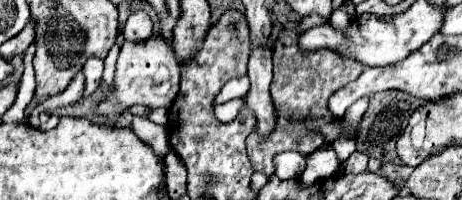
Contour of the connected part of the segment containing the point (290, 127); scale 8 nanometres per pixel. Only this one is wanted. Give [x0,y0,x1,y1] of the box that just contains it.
[247,29,363,177]

